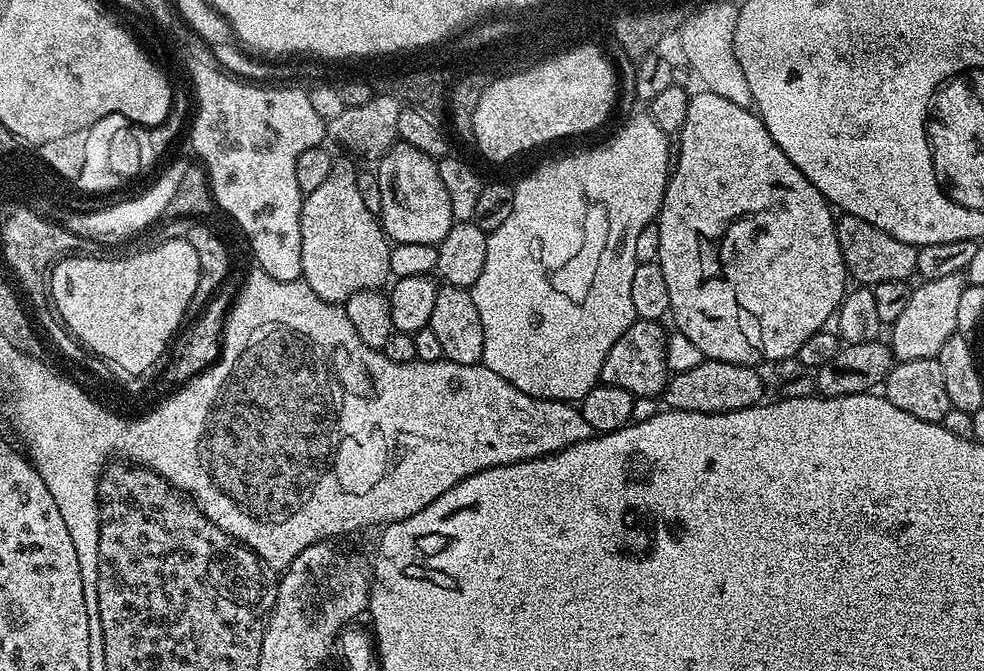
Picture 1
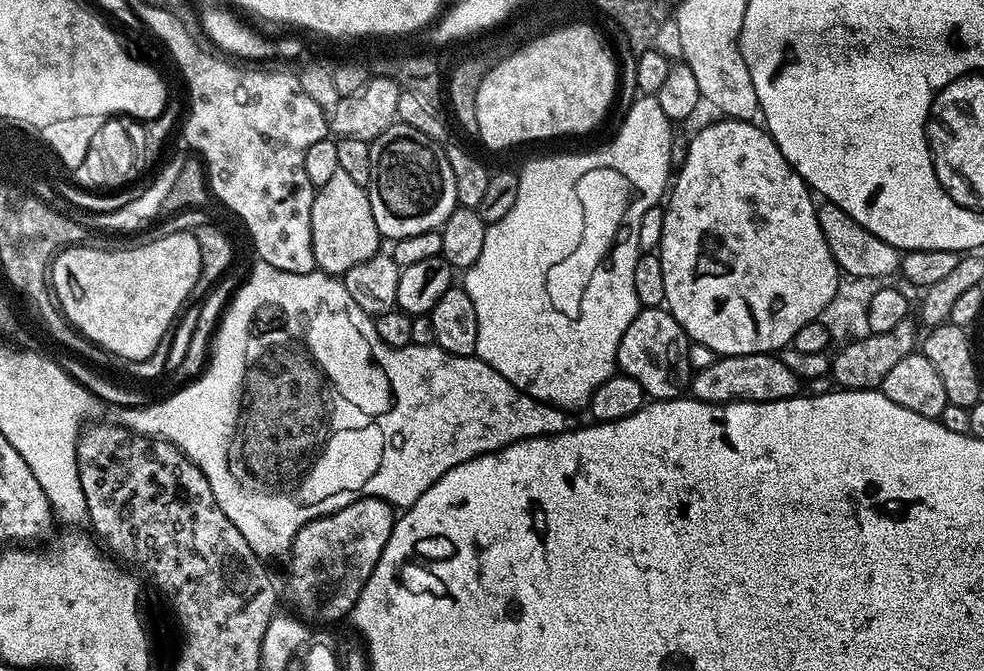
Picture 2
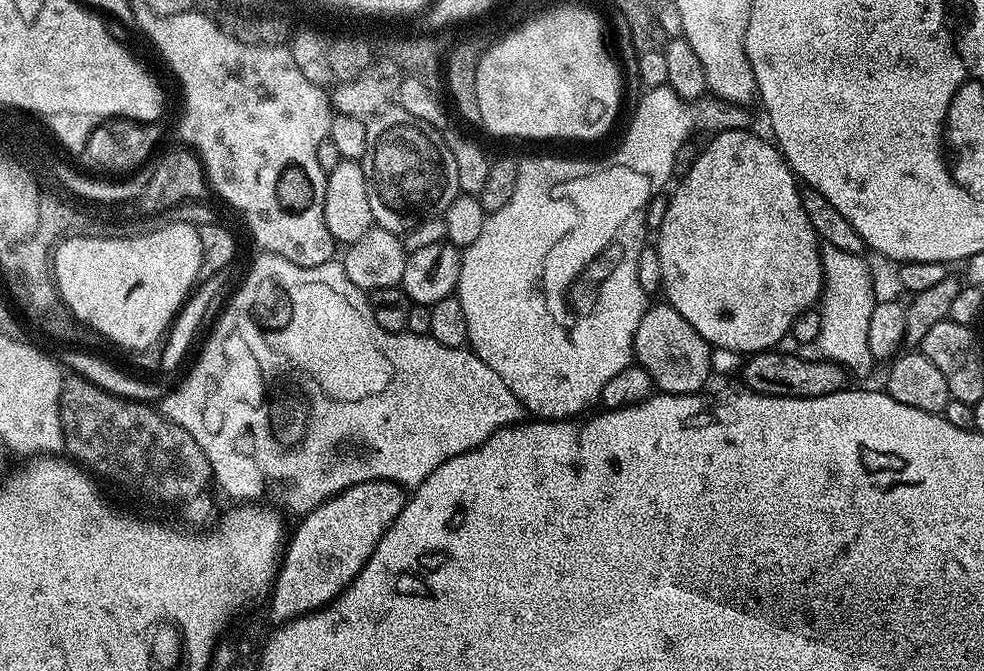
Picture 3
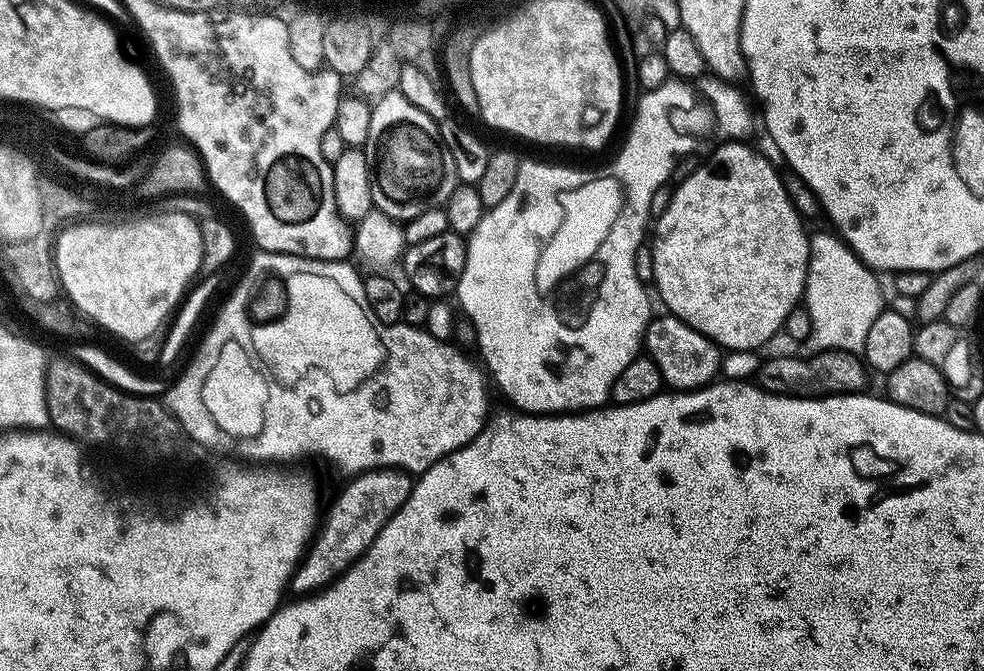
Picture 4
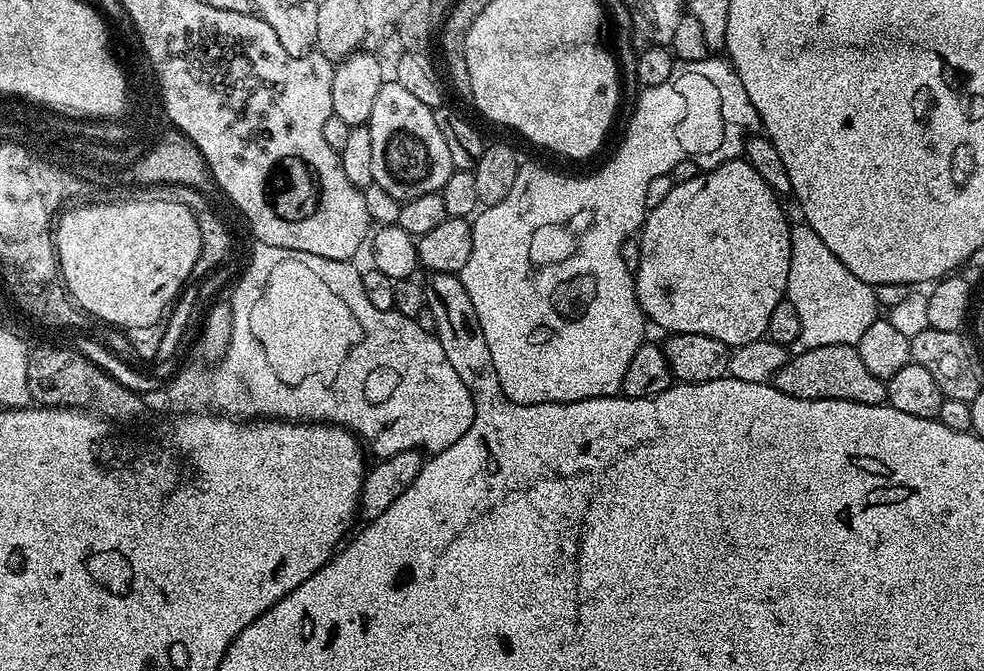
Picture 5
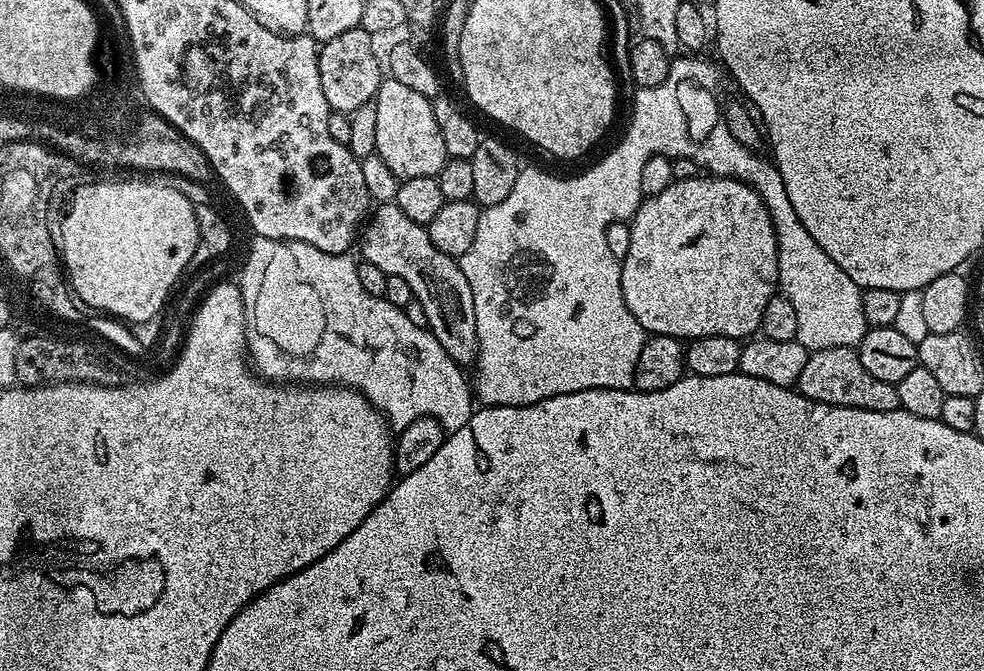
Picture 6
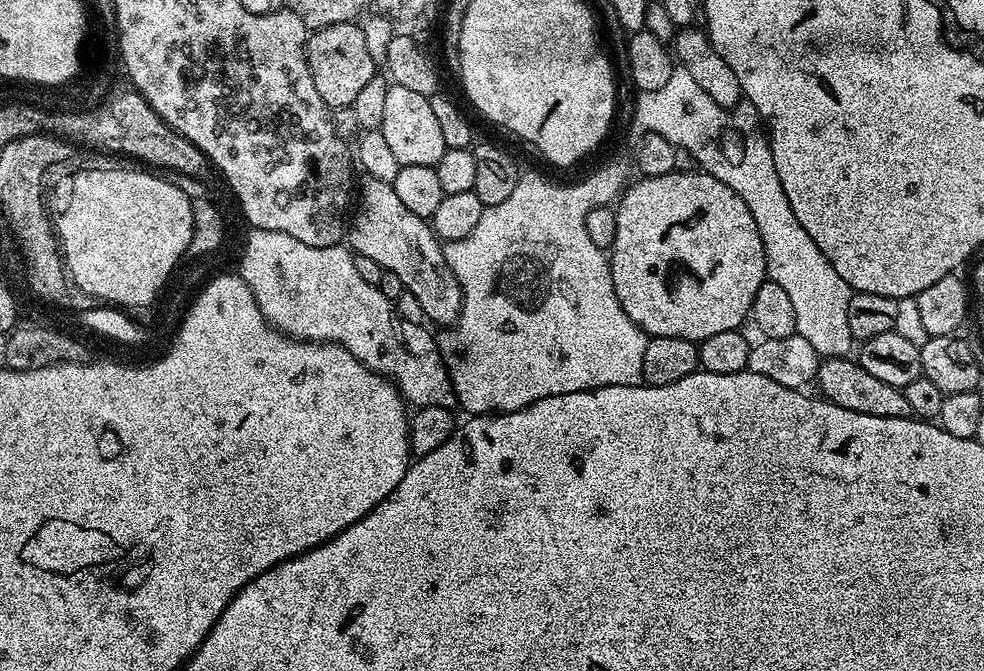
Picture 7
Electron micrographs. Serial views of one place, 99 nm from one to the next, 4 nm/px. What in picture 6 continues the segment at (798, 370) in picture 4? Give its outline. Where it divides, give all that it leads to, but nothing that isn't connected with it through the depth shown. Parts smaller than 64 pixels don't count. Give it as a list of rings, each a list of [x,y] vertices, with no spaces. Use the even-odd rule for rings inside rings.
[[[833,346],[830,349],[809,352],[806,364],[795,383],[795,387],[808,400],[816,404],[833,404],[843,408],[895,412],[900,408],[898,390],[890,382],[882,382],[866,370],[856,348]]]

